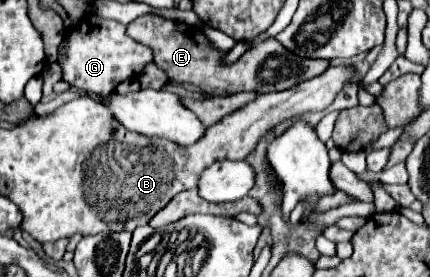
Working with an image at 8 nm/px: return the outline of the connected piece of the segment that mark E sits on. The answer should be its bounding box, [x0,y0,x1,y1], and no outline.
[126,16,330,96]

